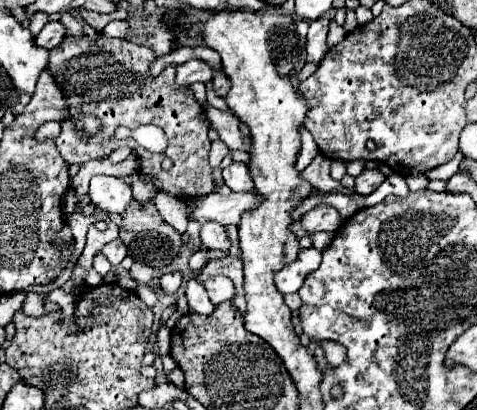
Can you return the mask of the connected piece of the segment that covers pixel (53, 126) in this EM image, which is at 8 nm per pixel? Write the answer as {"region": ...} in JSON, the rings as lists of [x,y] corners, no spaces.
{"region":[[[46,122],[40,126],[40,130],[36,132],[36,138],[38,140],[48,140],[48,138],[58,138],[60,134],[60,122]]]}

